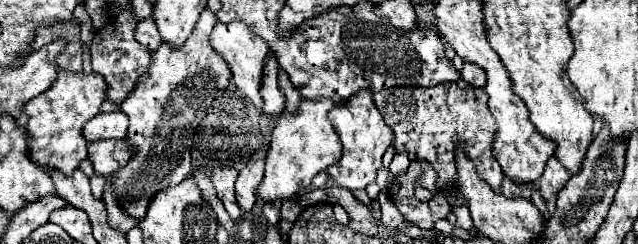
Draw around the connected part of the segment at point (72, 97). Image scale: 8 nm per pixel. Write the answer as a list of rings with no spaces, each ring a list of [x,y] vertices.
[[[60,71],[56,81],[48,91],[34,97],[24,105],[24,113],[28,115],[26,135],[28,135],[28,157],[46,169],[58,169],[64,175],[70,175],[80,167],[86,159],[86,139],[82,137],[82,127],[86,121],[100,113],[100,105],[104,103],[106,83],[100,75],[84,75],[72,71]]]

